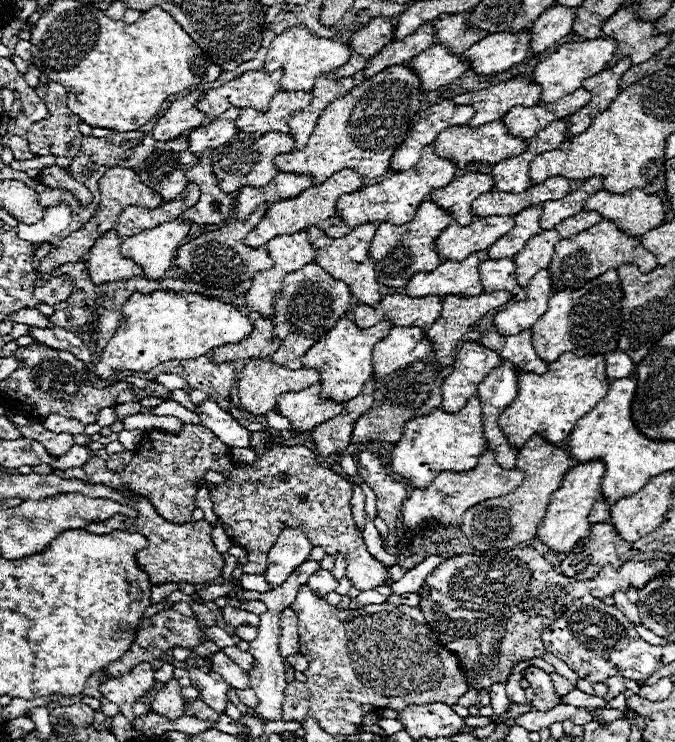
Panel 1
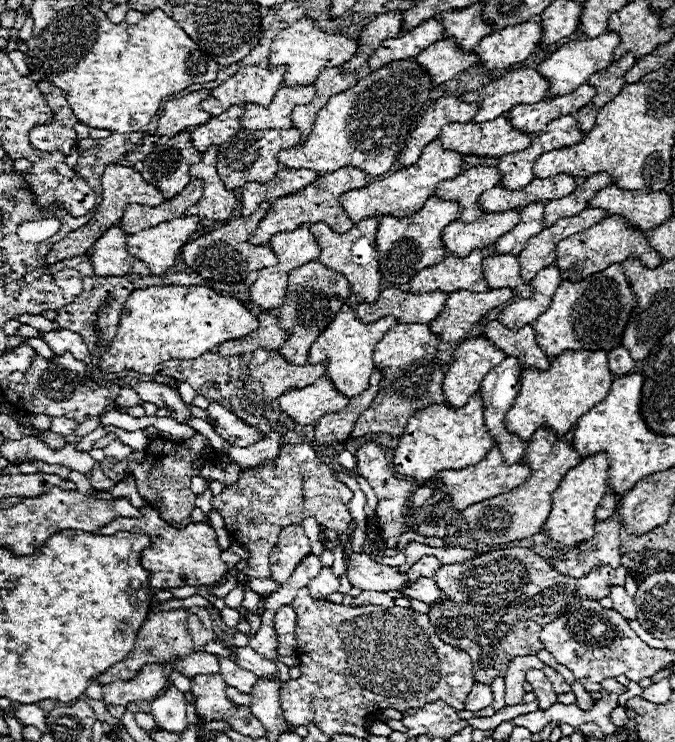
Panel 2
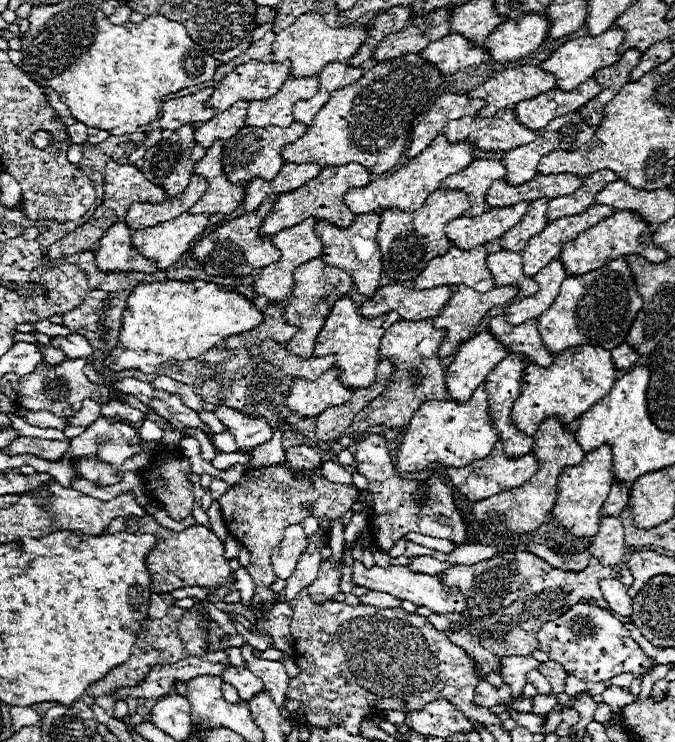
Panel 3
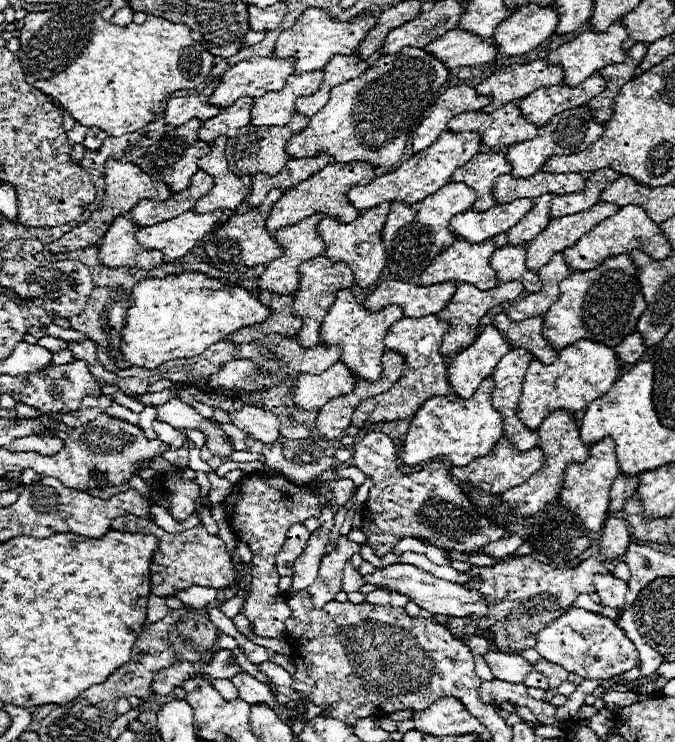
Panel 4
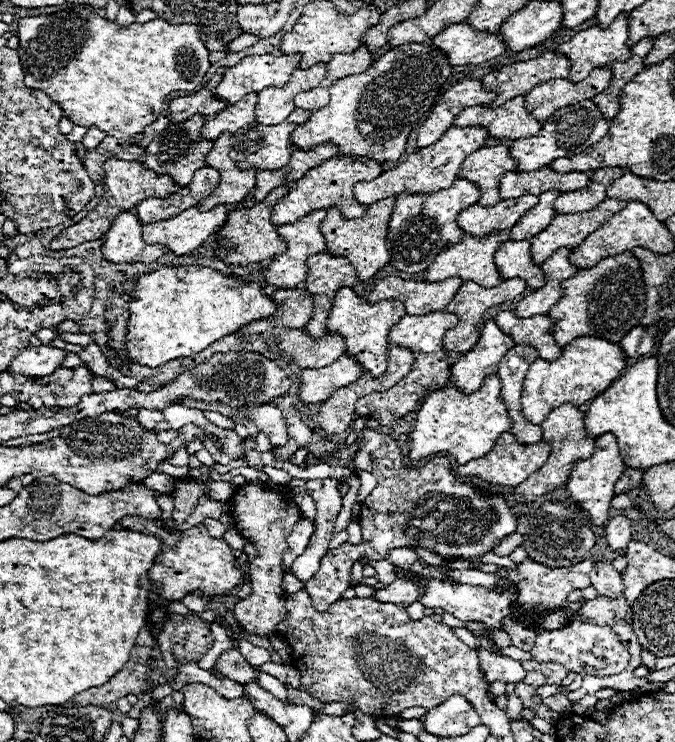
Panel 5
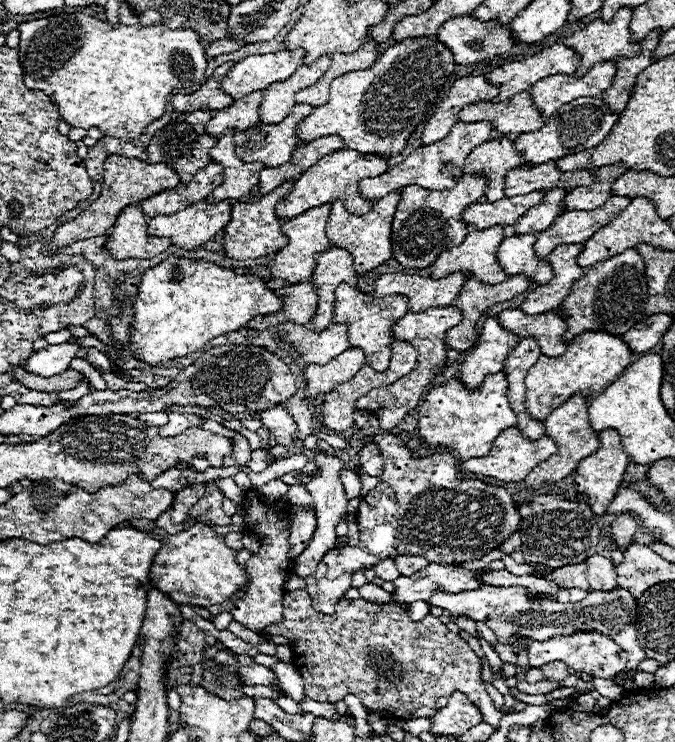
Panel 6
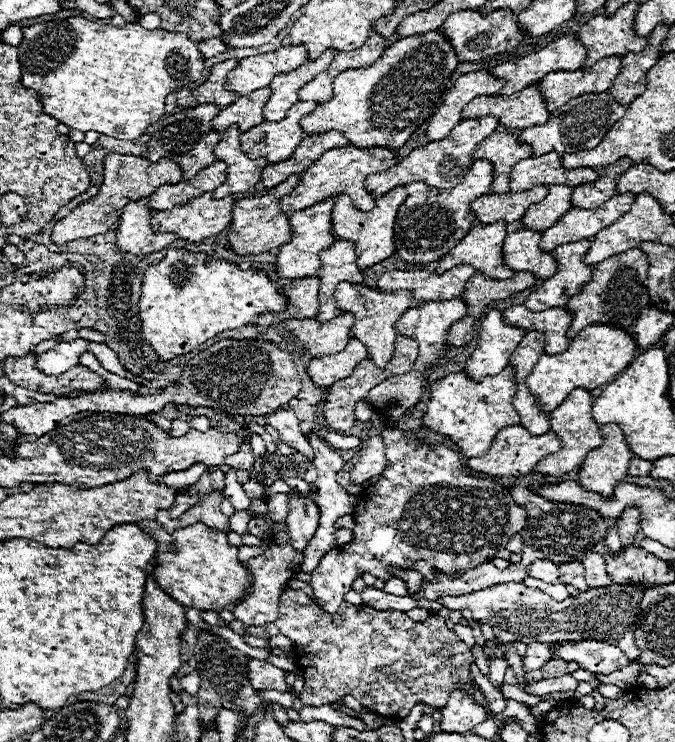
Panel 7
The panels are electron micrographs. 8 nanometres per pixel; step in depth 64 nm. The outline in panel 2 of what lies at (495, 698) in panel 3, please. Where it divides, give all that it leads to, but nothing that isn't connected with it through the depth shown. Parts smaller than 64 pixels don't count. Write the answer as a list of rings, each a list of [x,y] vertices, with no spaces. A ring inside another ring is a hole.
[[[474,684],[466,702],[464,702],[466,710],[472,710],[472,712],[488,708],[490,704],[492,704],[492,690],[486,684]]]

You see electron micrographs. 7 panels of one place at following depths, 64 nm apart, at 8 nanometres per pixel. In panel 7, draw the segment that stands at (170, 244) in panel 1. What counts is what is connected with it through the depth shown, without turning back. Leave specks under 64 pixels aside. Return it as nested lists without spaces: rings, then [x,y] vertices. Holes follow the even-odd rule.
[[[208,192],[184,206],[158,212],[150,218],[150,226],[156,232],[174,232],[186,242],[204,242],[232,222],[234,202],[232,196],[214,200]]]

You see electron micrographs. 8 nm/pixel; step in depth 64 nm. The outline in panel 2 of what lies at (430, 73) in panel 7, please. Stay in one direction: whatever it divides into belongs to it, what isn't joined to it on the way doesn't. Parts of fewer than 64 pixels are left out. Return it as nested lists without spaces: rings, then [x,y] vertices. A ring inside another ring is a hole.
[[[414,58],[408,62],[392,62],[384,70],[376,70],[376,74],[366,74],[346,92],[332,96],[316,116],[308,140],[302,146],[280,152],[276,160],[284,168],[310,168],[318,176],[344,166],[360,168],[372,178],[382,176],[394,166],[410,136],[412,124],[420,120],[430,90],[432,82]]]

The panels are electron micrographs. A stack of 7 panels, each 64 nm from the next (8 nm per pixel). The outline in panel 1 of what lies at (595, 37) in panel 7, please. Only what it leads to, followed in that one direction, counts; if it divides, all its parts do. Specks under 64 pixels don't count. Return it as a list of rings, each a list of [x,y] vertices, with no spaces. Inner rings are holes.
[[[596,38],[596,40],[584,40],[584,42],[560,46],[554,54],[550,54],[546,60],[542,60],[532,72],[532,82],[536,82],[542,88],[540,104],[556,102],[556,100],[564,98],[566,94],[572,94],[574,90],[578,90],[582,80],[586,80],[606,68],[614,50],[616,50],[614,38]]]

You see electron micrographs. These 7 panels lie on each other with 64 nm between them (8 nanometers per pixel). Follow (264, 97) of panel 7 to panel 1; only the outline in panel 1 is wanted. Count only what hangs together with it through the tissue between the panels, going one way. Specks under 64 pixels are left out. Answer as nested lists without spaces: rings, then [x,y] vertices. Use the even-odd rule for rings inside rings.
[[[238,108],[226,110],[224,114],[220,114],[220,118],[212,120],[208,126],[200,126],[196,130],[192,130],[188,134],[188,150],[192,150],[192,154],[200,156],[204,150],[208,148],[220,148],[224,142],[232,140],[232,136],[238,132],[236,130],[236,116],[238,116]]]

